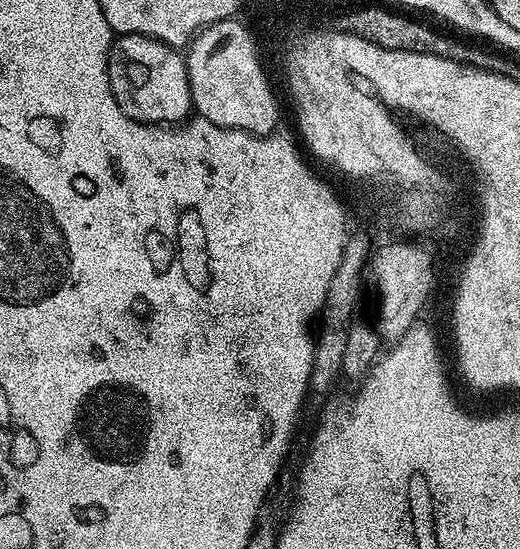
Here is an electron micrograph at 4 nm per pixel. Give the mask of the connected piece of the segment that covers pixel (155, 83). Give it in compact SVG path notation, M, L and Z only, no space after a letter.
M123 34L113 39L107 64L111 92L127 116L150 124L181 124L193 110L191 84L180 49L151 36Z

